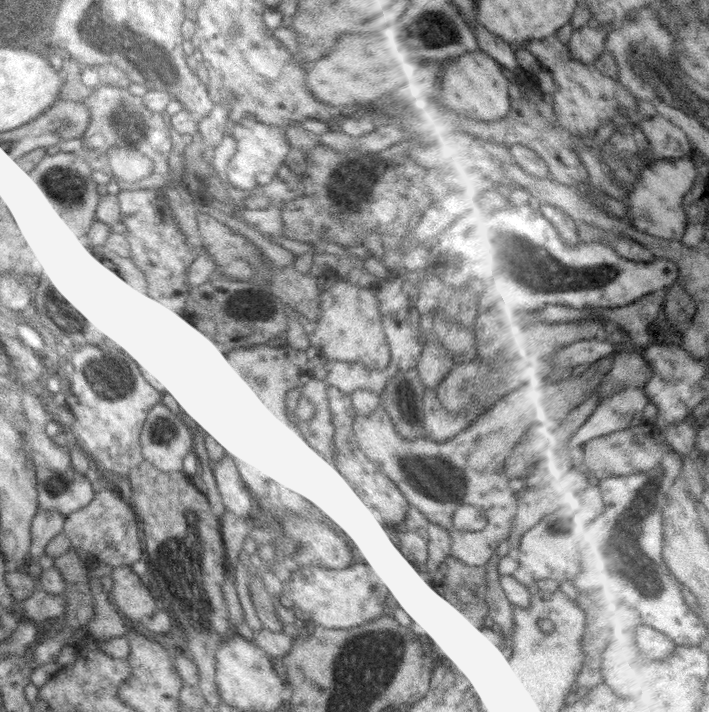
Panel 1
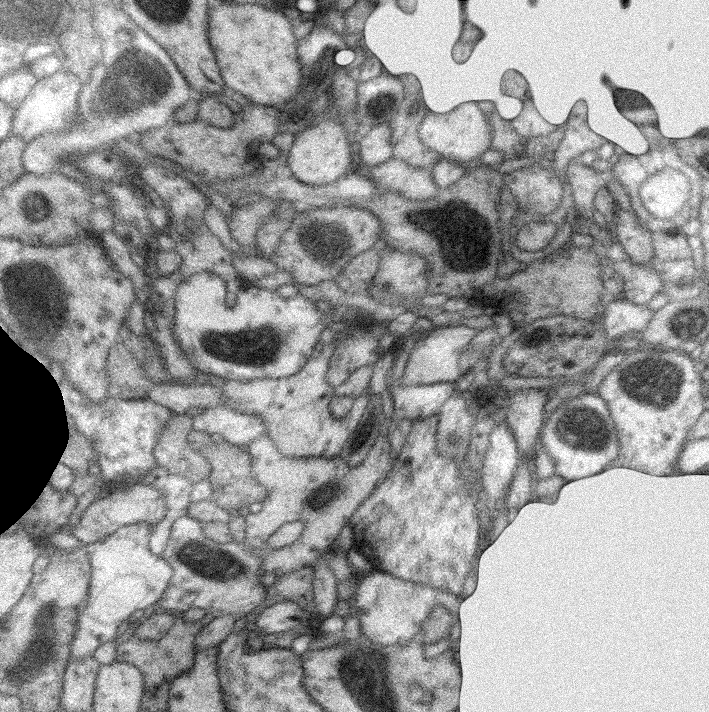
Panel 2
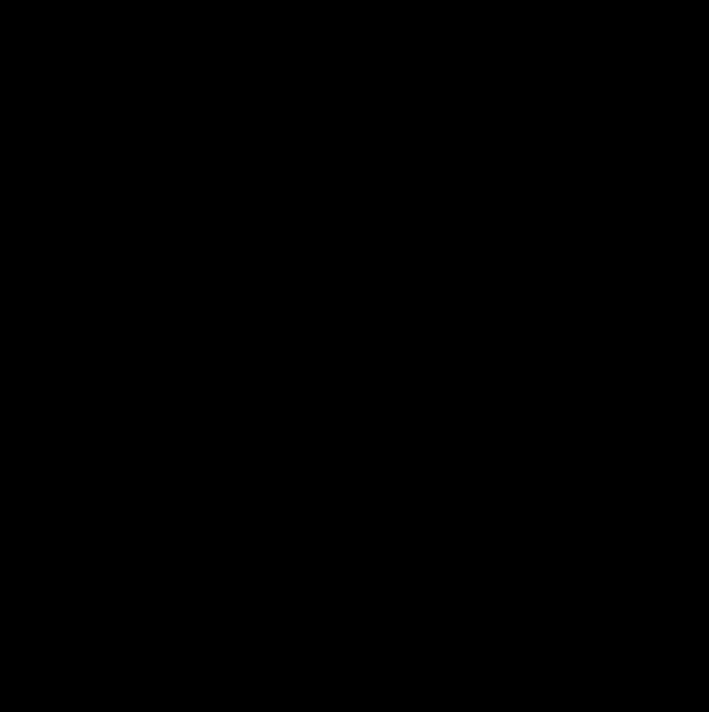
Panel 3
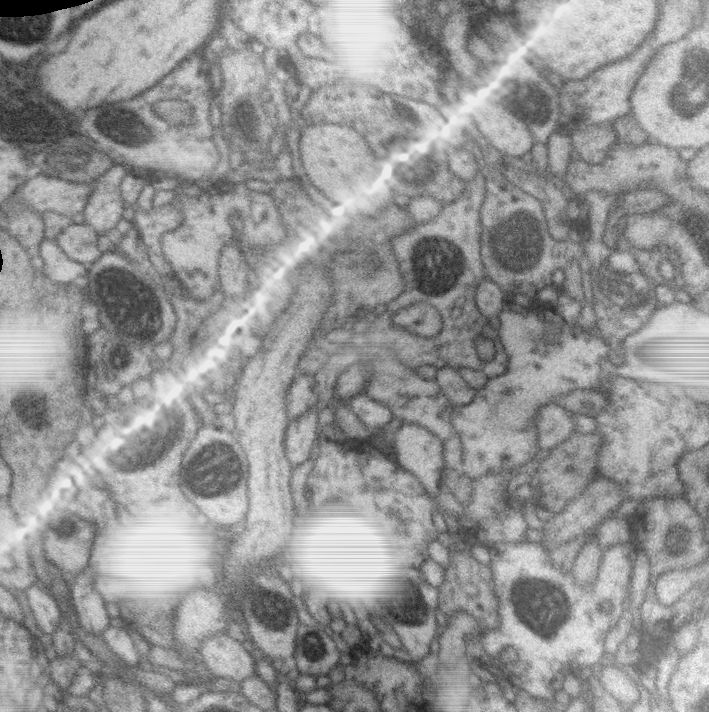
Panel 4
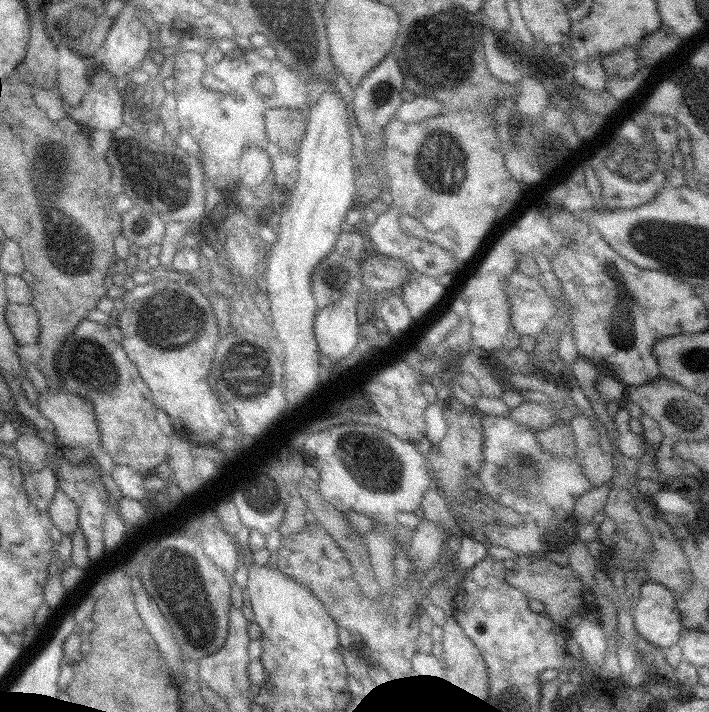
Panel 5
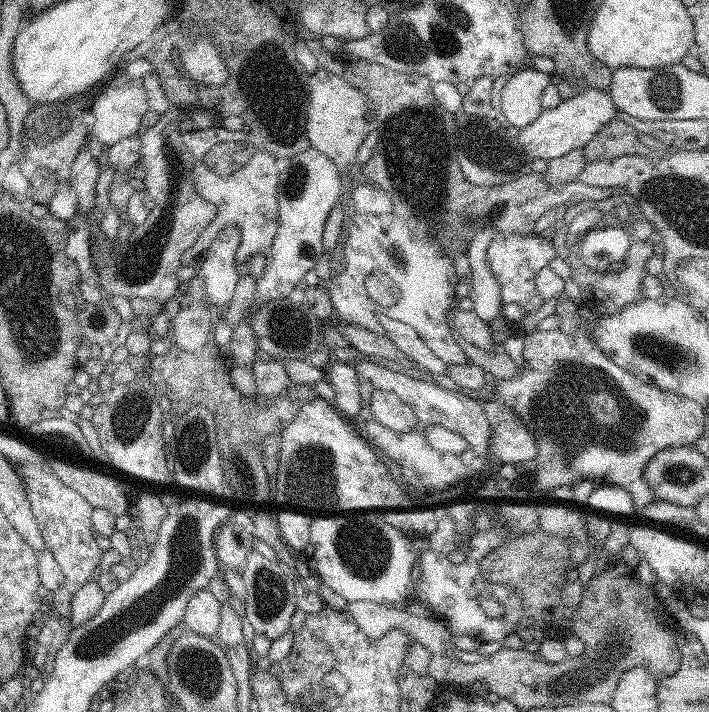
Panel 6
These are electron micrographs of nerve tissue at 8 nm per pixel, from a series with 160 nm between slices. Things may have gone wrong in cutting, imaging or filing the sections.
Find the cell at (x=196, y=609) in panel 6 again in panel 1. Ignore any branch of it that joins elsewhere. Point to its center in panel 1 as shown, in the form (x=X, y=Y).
(x=128, y=594)

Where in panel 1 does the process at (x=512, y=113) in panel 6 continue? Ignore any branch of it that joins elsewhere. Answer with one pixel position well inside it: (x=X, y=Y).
(x=474, y=87)

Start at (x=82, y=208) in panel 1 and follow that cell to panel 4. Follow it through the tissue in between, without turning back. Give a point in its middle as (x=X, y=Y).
(x=104, y=205)

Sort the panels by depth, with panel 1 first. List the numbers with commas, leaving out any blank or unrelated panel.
1, 2, 4, 5, 6

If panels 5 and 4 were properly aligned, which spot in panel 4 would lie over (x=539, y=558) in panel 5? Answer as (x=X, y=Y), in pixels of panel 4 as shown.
(x=538, y=695)

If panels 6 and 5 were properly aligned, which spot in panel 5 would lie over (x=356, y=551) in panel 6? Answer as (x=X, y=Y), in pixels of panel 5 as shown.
(x=358, y=456)

